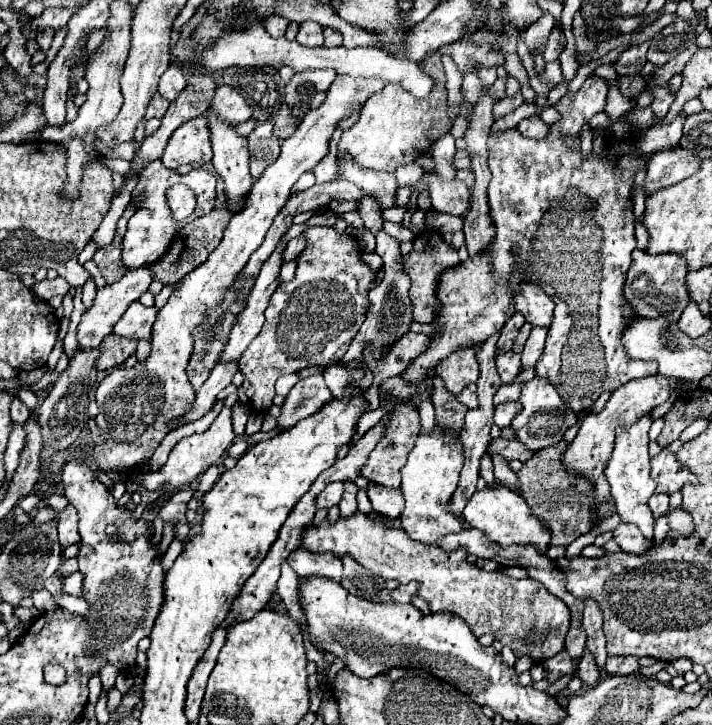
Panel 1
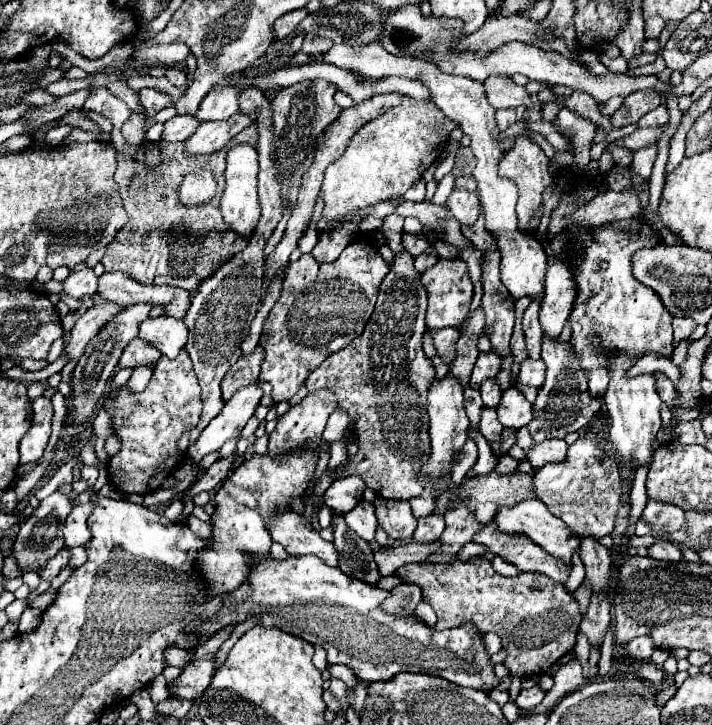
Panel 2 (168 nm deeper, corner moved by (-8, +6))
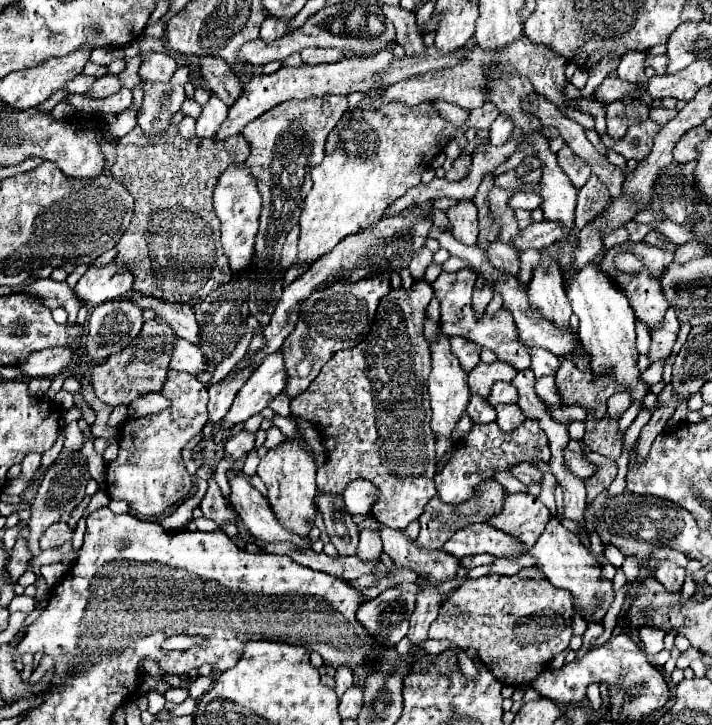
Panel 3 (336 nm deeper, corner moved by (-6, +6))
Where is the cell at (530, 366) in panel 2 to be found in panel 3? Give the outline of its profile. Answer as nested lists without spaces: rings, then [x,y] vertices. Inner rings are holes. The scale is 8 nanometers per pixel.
[[[542,376],[536,378],[536,394],[544,404],[552,404],[552,406],[560,406],[560,398],[554,386],[554,376]]]

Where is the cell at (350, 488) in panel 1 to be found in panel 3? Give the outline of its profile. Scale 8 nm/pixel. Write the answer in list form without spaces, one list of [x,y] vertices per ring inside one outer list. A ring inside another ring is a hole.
[[[360,530],[360,544],[356,552],[362,560],[378,560],[382,554],[380,534],[376,530]]]

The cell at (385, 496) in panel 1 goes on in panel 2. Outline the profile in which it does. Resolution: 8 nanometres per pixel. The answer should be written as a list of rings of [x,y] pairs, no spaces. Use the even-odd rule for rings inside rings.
[[[376,498],[376,518],[392,540],[406,542],[412,538],[418,520],[412,516],[410,502],[386,502]]]

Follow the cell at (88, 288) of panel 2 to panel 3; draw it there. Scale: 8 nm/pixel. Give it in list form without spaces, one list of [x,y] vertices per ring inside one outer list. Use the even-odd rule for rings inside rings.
[[[110,262],[104,268],[90,268],[74,286],[78,300],[86,304],[102,304],[118,300],[132,290],[132,274],[120,262]]]

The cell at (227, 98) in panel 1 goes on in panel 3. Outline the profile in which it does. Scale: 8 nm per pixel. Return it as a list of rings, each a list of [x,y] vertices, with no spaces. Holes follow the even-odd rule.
[[[210,96],[210,100],[202,106],[202,114],[196,118],[196,134],[202,138],[214,138],[226,116],[228,106],[220,98]]]

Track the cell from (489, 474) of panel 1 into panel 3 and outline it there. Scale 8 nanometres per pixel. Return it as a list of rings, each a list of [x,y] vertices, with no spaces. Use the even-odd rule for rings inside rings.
[[[520,462],[520,464],[514,464],[512,468],[510,468],[510,474],[512,476],[516,476],[522,484],[532,484],[532,482],[540,482],[542,480],[542,472],[538,470],[538,468],[534,468],[532,464],[528,464],[528,462]]]

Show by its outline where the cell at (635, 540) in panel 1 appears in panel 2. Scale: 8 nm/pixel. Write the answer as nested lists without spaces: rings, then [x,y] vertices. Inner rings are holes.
[[[658,542],[650,548],[650,556],[656,558],[656,560],[662,560],[662,562],[674,562],[678,564],[682,558],[682,552],[674,546],[674,544],[668,544],[668,542]]]

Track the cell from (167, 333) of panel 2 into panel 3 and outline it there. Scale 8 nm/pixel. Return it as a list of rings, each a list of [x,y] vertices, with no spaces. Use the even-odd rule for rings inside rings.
[[[176,336],[172,358],[170,358],[170,368],[198,374],[200,370],[204,370],[204,356],[196,344],[186,342],[184,338]]]

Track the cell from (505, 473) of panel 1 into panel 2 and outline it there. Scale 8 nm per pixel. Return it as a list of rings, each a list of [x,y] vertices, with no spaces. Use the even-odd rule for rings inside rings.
[[[484,408],[482,414],[480,414],[480,434],[490,442],[490,444],[496,444],[498,446],[498,438],[500,438],[500,432],[502,432],[502,424],[498,422],[496,418],[496,410],[490,410],[490,408]]]

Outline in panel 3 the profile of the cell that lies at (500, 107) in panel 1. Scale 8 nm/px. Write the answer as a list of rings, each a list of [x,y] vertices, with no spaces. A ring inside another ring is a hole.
[[[500,114],[500,116],[492,122],[492,126],[490,126],[490,144],[502,146],[502,144],[510,138],[512,128],[514,128],[512,118],[510,118],[508,114]]]

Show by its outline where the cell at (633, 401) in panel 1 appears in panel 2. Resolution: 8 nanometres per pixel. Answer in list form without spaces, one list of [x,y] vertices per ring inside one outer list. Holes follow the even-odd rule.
[[[598,418],[590,424],[584,436],[568,448],[568,456],[562,464],[546,464],[534,474],[534,492],[536,500],[544,502],[548,510],[572,526],[580,536],[602,538],[612,532],[614,518],[620,510],[620,464],[602,448],[602,424],[606,418]]]

